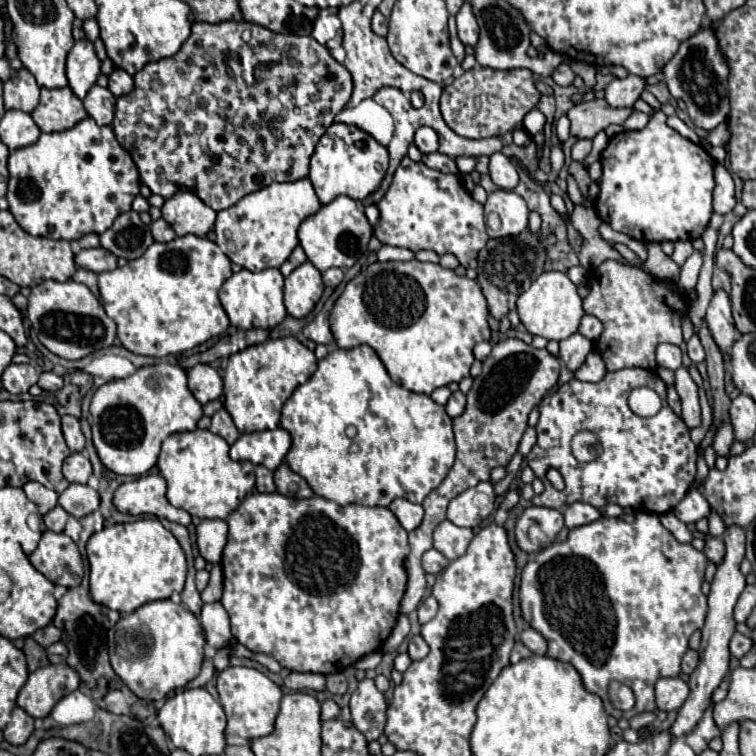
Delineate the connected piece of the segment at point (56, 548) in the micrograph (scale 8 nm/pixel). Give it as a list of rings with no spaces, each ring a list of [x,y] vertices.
[[[45,531],[39,547],[29,555],[29,561],[55,585],[75,587],[83,579],[83,561],[79,549],[65,533]]]

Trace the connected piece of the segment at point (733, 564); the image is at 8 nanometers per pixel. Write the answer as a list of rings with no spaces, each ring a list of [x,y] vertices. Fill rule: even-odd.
[[[737,525],[733,527],[727,527],[725,529],[725,535],[723,535],[723,541],[725,541],[725,547],[727,547],[727,553],[725,553],[725,559],[723,563],[717,567],[717,573],[715,573],[715,579],[711,583],[711,593],[709,593],[709,613],[707,613],[707,621],[705,621],[705,627],[701,629],[703,633],[703,639],[701,639],[701,647],[699,647],[699,665],[697,669],[691,673],[689,677],[689,687],[691,687],[691,695],[689,699],[683,703],[683,707],[679,709],[679,715],[677,715],[677,721],[673,723],[673,727],[669,729],[673,733],[673,737],[683,737],[687,735],[695,725],[697,721],[701,719],[703,711],[711,705],[711,693],[713,689],[719,687],[721,679],[725,677],[725,673],[729,671],[729,641],[735,633],[735,619],[733,619],[733,607],[737,603],[737,597],[741,595],[741,591],[745,589],[745,577],[741,575],[739,571],[739,563],[743,561],[745,557],[745,531]]]

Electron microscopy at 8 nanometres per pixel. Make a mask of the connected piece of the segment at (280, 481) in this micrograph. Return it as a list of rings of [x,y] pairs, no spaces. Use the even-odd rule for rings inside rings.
[[[281,463],[275,469],[275,485],[277,485],[277,493],[287,495],[287,497],[307,499],[307,497],[313,497],[315,495],[311,491],[311,487],[307,485],[307,481],[303,477],[299,477],[297,473],[293,473],[287,463]]]

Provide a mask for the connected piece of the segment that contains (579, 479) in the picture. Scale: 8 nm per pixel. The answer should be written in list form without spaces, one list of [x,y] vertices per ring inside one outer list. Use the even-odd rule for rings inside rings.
[[[635,367],[607,373],[599,383],[585,383],[579,379],[571,379],[571,381],[563,383],[555,393],[545,395],[541,401],[541,417],[537,423],[537,443],[529,451],[527,461],[529,461],[529,467],[535,471],[535,475],[545,485],[545,491],[541,495],[533,497],[533,505],[549,507],[549,509],[563,509],[565,505],[571,505],[575,501],[583,501],[583,503],[589,503],[597,509],[601,509],[609,503],[617,503],[621,507],[643,509],[647,513],[657,513],[657,515],[669,513],[683,499],[683,495],[693,487],[695,471],[697,471],[697,467],[695,467],[695,463],[697,463],[695,443],[689,437],[687,425],[667,405],[667,387],[665,387],[663,379],[655,371],[635,369]],[[635,387],[651,387],[659,393],[659,397],[663,399],[663,407],[657,415],[639,417],[629,409],[627,397]],[[579,431],[595,433],[603,445],[603,453],[591,463],[579,463],[571,455],[569,443],[571,443],[571,437]],[[549,467],[555,467],[563,475],[563,479],[565,479],[563,491],[557,491],[547,481],[545,471]]]

